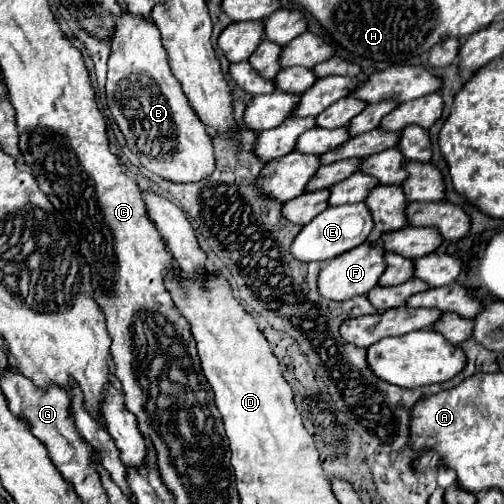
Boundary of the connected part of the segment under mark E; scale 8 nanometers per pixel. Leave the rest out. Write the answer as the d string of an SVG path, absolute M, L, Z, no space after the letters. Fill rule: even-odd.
M357 202L357 204L349 204L349 206L331 206L325 212L321 212L319 216L315 216L309 224L303 226L303 230L299 232L299 236L295 238L295 242L291 246L291 252L301 262L331 260L331 258L363 244L371 230L373 230L373 216L371 216L371 210L367 208L367 204Z

